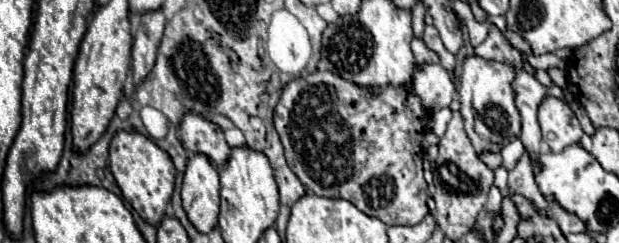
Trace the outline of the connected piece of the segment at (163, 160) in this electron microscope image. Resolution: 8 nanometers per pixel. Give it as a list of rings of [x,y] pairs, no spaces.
[[[117,130],[109,144],[109,164],[119,184],[123,198],[139,212],[143,220],[157,226],[165,216],[165,206],[173,194],[175,168],[165,150],[161,150],[149,136],[135,130]]]

